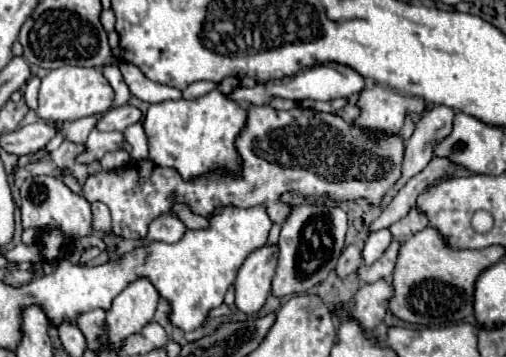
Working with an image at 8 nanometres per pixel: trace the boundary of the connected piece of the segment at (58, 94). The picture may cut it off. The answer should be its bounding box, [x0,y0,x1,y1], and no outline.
[37,67,113,121]

